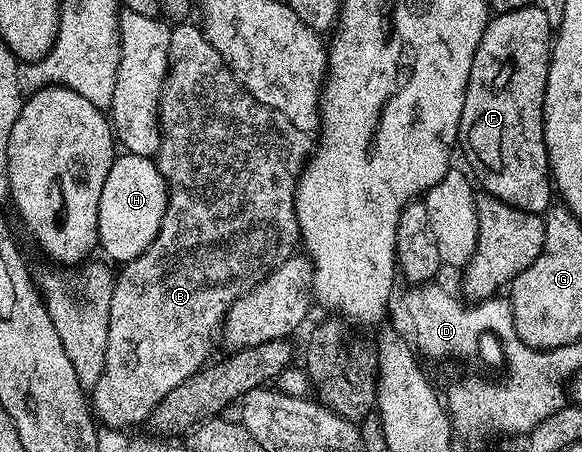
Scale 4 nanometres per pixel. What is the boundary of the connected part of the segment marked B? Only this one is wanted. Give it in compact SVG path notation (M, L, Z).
M177 22L172 25L169 33L169 72L165 76L165 86L161 93L161 107L159 119L161 121L161 149L157 151L157 169L163 174L166 184L169 186L169 201L163 222L159 226L159 234L153 245L139 258L135 258L130 264L124 265L116 273L113 293L111 294L111 310L109 311L109 329L107 330L107 354L103 374L99 382L91 388L91 408L96 419L106 428L119 428L129 430L132 424L144 425L149 415L179 386L179 382L187 382L196 372L206 367L210 359L209 351L213 348L213 339L218 339L222 331L225 318L230 308L245 292L250 292L256 284L262 283L269 273L275 271L279 265L288 260L298 251L301 231L295 214L295 190L297 189L297 177L301 169L305 167L306 160L311 155L311 140L295 122L287 122L279 110L263 106L251 93L233 77L232 70L227 62L211 46L211 42L205 37L196 23Z

